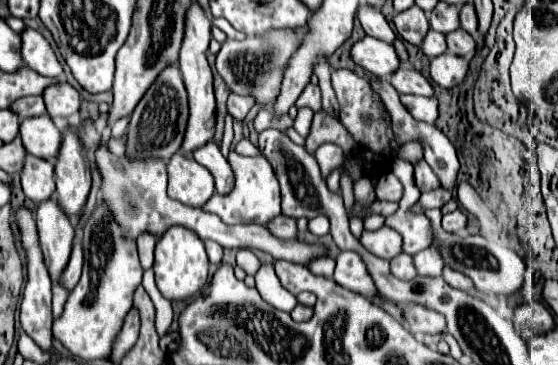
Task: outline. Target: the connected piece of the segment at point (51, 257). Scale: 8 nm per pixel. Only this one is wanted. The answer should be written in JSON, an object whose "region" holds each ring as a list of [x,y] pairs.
{"region":[[[54,198],[38,204],[36,224],[38,224],[38,234],[40,234],[40,246],[42,246],[50,276],[52,276],[52,314],[54,318],[58,318],[68,298],[68,292],[64,292],[64,288],[58,286],[58,278],[72,250],[74,226]]]}

